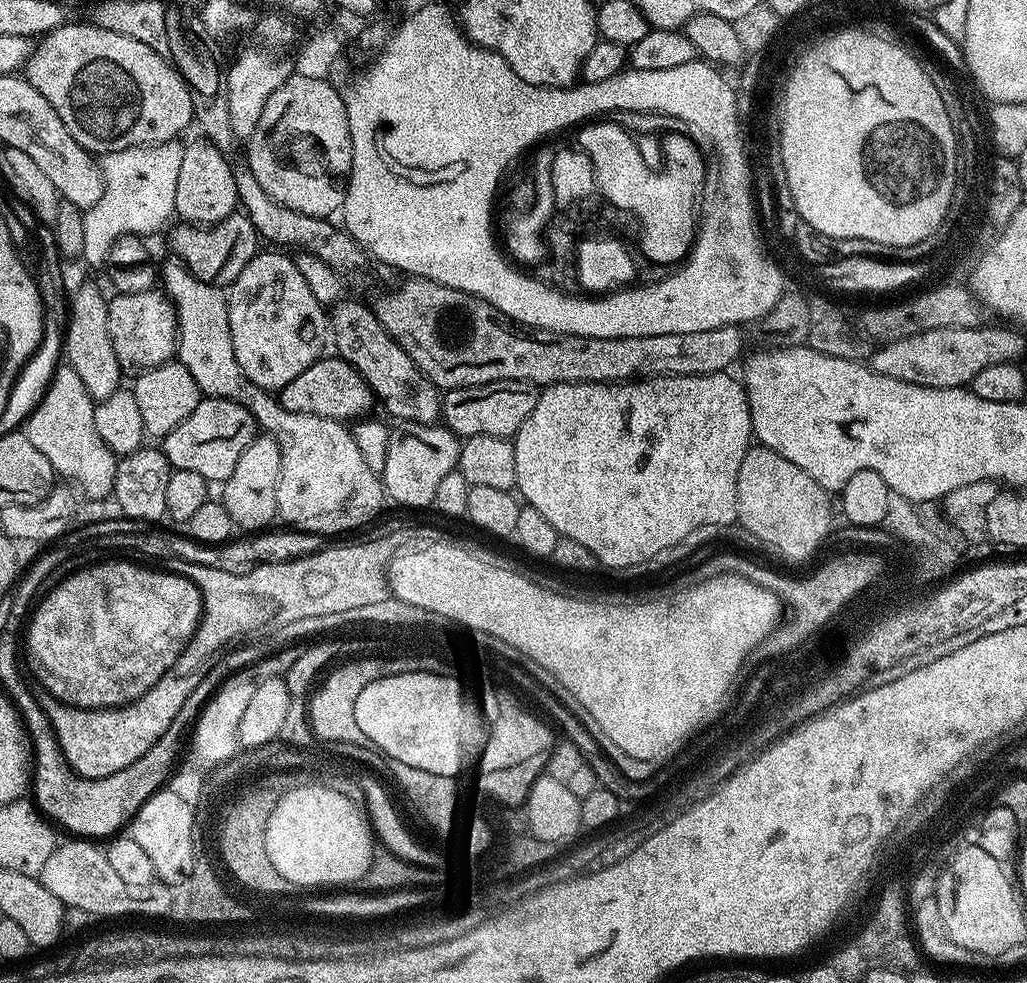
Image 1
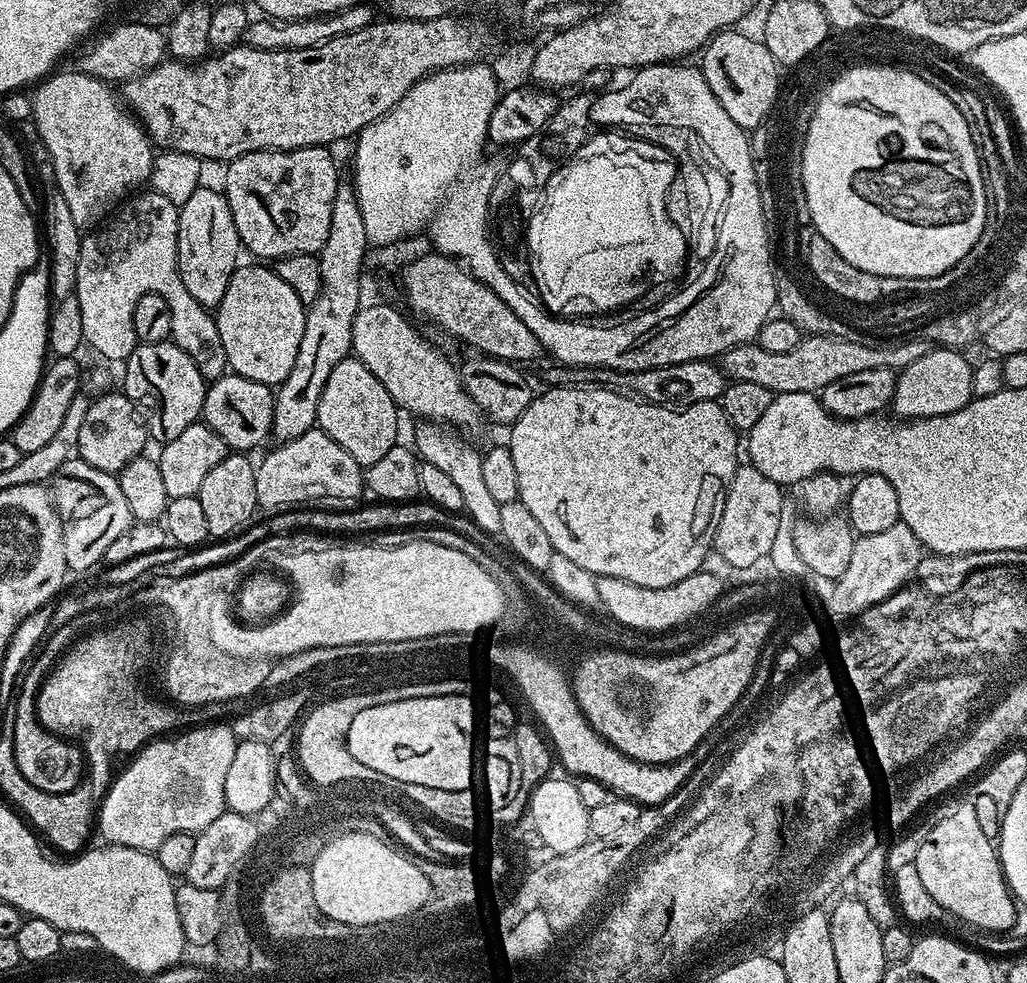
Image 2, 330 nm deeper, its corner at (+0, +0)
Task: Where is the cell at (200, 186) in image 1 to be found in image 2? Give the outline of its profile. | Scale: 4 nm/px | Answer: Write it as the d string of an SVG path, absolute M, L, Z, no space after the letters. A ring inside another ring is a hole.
M201 186L186 198L186 202L179 205L180 217L178 218L178 246L177 268L182 278L182 286L190 290L190 294L201 306L215 310L222 302L222 294L226 294L226 286L230 286L230 278L238 267L242 245L238 238L238 230L234 226L234 214L230 214L230 202L224 197L219 187L207 188Z

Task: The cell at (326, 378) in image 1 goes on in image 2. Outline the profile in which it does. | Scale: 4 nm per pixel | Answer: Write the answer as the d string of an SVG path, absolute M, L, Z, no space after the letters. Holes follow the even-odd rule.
M225 374L207 385L202 420L214 430L214 434L218 434L218 438L222 438L222 442L228 444L229 449L244 454L249 451L247 448L256 448L264 439L269 439L275 405L276 397L269 385Z

